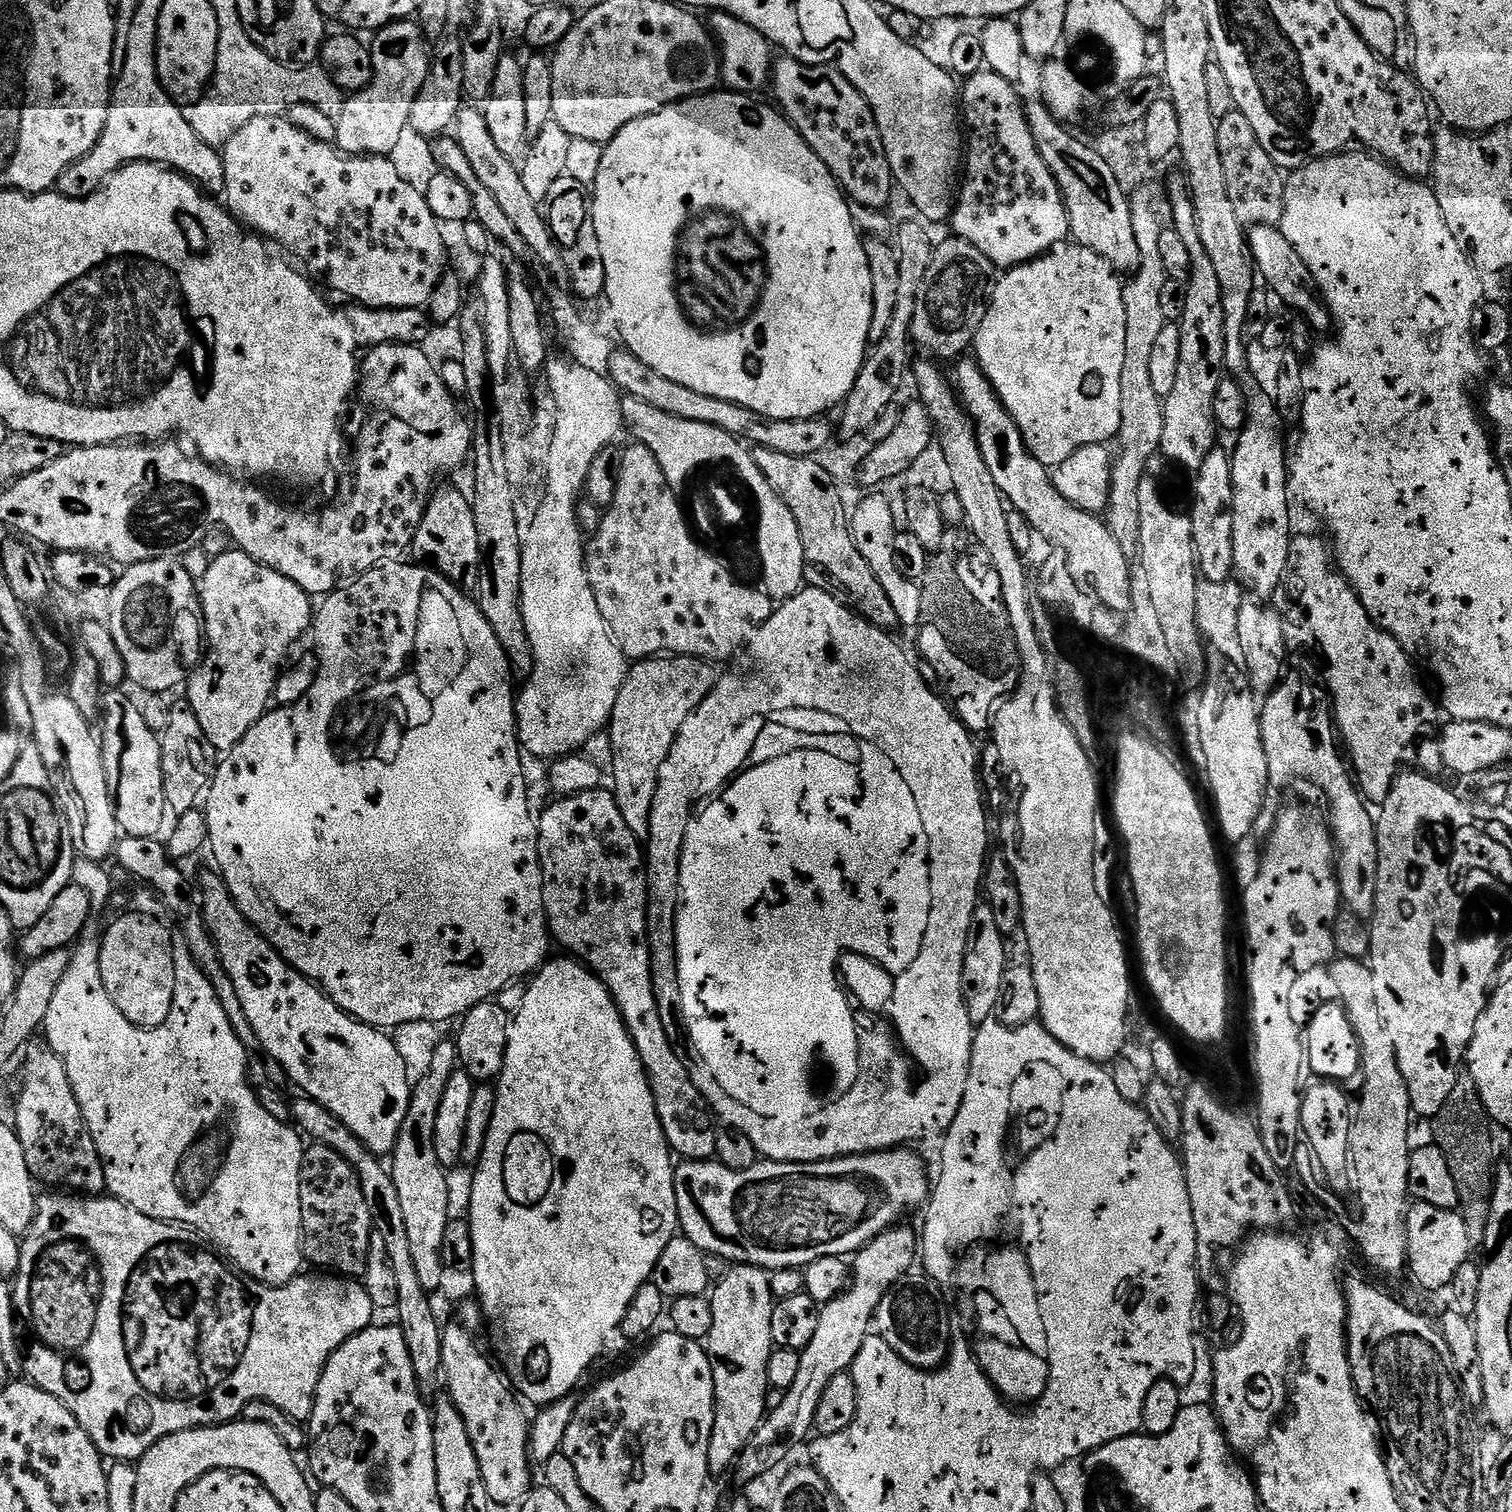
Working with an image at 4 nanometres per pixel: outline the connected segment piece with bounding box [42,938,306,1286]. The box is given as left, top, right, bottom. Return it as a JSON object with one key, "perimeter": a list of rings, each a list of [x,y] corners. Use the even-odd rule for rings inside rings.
{"perimeter":[[[81,939],[71,953],[64,980],[54,991],[54,998],[51,999],[50,1010],[46,1013],[42,1032],[48,1035],[47,1047],[51,1048],[66,1066],[72,1089],[78,1098],[78,1106],[82,1110],[84,1120],[88,1124],[89,1132],[97,1144],[97,1150],[104,1164],[107,1191],[115,1199],[155,1220],[166,1220],[170,1224],[179,1224],[195,1230],[201,1237],[211,1241],[243,1275],[251,1276],[261,1284],[269,1286],[288,1284],[301,1275],[303,1268],[300,1267],[305,1267],[306,1264],[304,1219],[300,1197],[300,1171],[304,1165],[305,1141],[295,1127],[278,1122],[278,1118],[274,1118],[274,1114],[270,1114],[270,1110],[262,1106],[257,1089],[255,1087],[252,1089],[248,1085],[249,1052],[235,1034],[234,1027],[226,1016],[226,1010],[222,1008],[218,994],[211,984],[211,978],[207,977],[199,965],[192,960],[187,950],[176,952],[176,993],[168,1021],[157,1028],[140,1028],[130,1023],[122,1014],[122,1010],[118,1010],[118,1006],[112,1004],[110,994],[106,994],[100,965],[100,940]]]}

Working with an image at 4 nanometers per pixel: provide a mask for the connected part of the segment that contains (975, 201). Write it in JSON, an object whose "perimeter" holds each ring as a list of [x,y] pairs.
{"perimeter":[[[975,72],[962,84],[962,124],[966,129],[966,171],[954,200],[950,225],[959,239],[970,242],[997,269],[1007,270],[1037,260],[1045,252],[1060,247],[1069,239],[1069,221],[1064,196],[1051,173],[1050,166],[1043,161],[1034,134],[1025,116],[1025,105],[1016,93],[1017,85],[1002,78],[996,72]]]}

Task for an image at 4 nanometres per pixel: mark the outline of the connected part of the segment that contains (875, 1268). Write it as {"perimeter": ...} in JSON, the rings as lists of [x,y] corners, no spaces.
{"perimeter":[[[904,1227],[888,1229],[855,1253],[848,1287],[830,1303],[821,1307],[818,1331],[814,1333],[810,1346],[799,1352],[798,1375],[795,1376],[794,1382],[790,1387],[783,1389],[781,1396],[784,1397],[777,1404],[775,1401],[774,1407],[765,1415],[758,1430],[736,1461],[734,1473],[736,1472],[738,1483],[748,1484],[751,1480],[774,1471],[804,1439],[807,1441],[813,1435],[818,1402],[822,1402],[822,1393],[825,1392],[826,1386],[830,1386],[830,1378],[851,1369],[854,1358],[858,1358],[858,1350],[862,1350],[862,1342],[870,1334],[874,1314],[882,1298],[909,1275],[908,1267],[915,1260],[917,1263],[917,1233],[915,1236],[910,1229]]]}

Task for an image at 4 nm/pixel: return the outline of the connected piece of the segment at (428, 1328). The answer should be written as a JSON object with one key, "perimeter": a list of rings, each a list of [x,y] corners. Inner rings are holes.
{"perimeter":[[[307,1098],[299,1099],[291,1101],[295,1127],[309,1141],[325,1144],[330,1150],[342,1154],[342,1158],[346,1158],[346,1162],[350,1162],[350,1166],[358,1174],[375,1231],[386,1242],[390,1264],[394,1266],[394,1276],[398,1278],[398,1302],[394,1312],[395,1315],[400,1315],[398,1327],[406,1338],[406,1350],[410,1350],[410,1362],[420,1384],[420,1394],[425,1398],[435,1397],[441,1391],[444,1374],[442,1320],[436,1317],[436,1312],[432,1309],[433,1297],[424,1289],[422,1282],[418,1282],[418,1270],[414,1270],[414,1258],[410,1258],[410,1234],[406,1234],[406,1218],[402,1218],[402,1205],[398,1202],[398,1190],[392,1181],[391,1171],[385,1165],[383,1168],[380,1165],[381,1157],[370,1151],[351,1132],[350,1126],[346,1126],[346,1122],[334,1118],[334,1114],[326,1110],[326,1106]]]}

